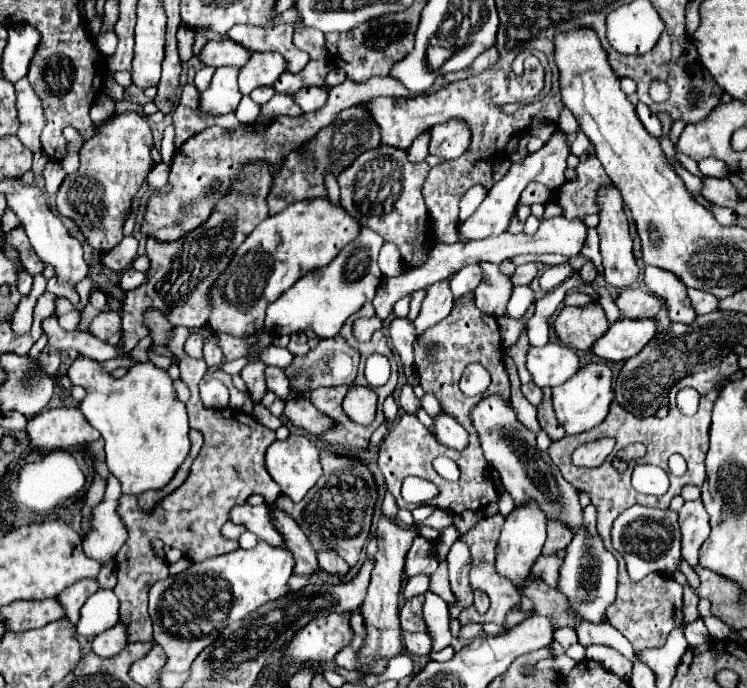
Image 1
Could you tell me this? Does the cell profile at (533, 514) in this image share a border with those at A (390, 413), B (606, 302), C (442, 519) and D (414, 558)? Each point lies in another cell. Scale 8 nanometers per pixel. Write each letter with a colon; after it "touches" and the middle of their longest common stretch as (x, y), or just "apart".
A: apart
B: apart
C: apart
D: apart

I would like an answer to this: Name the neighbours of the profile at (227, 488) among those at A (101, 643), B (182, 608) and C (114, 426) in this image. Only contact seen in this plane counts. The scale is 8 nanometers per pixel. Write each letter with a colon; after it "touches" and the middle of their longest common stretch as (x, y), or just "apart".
A: touches (125, 628)
B: touches (148, 611)
C: touches (187, 415)

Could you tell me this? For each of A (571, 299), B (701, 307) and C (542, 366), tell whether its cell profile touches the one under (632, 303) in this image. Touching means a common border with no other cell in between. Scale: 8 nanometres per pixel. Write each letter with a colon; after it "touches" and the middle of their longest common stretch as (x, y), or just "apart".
A: apart
B: apart
C: apart

